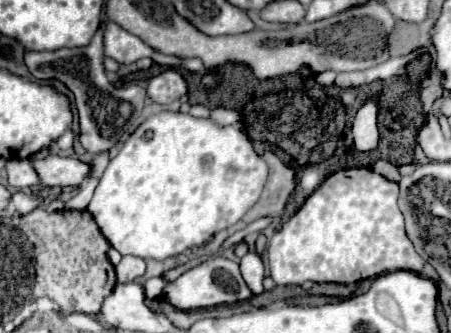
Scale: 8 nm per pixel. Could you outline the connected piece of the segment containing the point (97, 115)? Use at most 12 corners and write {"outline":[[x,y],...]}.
{"outline":[[105,18],[89,46],[25,52],[35,80],[73,92],[79,142],[111,150],[147,90],[119,90],[103,66]]}

